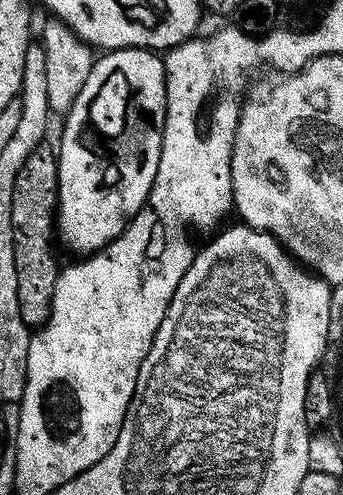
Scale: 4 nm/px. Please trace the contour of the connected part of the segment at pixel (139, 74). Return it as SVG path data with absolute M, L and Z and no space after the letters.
M131 48L128 50L112 50L103 53L88 72L88 80L84 80L84 88L80 88L80 96L72 104L69 113L64 116L66 124L62 128L62 143L57 143L58 156L58 209L56 211L56 226L60 231L60 242L70 250L75 250L75 255L89 256L96 250L104 250L114 239L119 238L126 229L126 223L140 212L150 194L152 184L156 180L156 168L160 164L160 148L162 147L162 133L166 119L166 67L163 59L155 51Z

